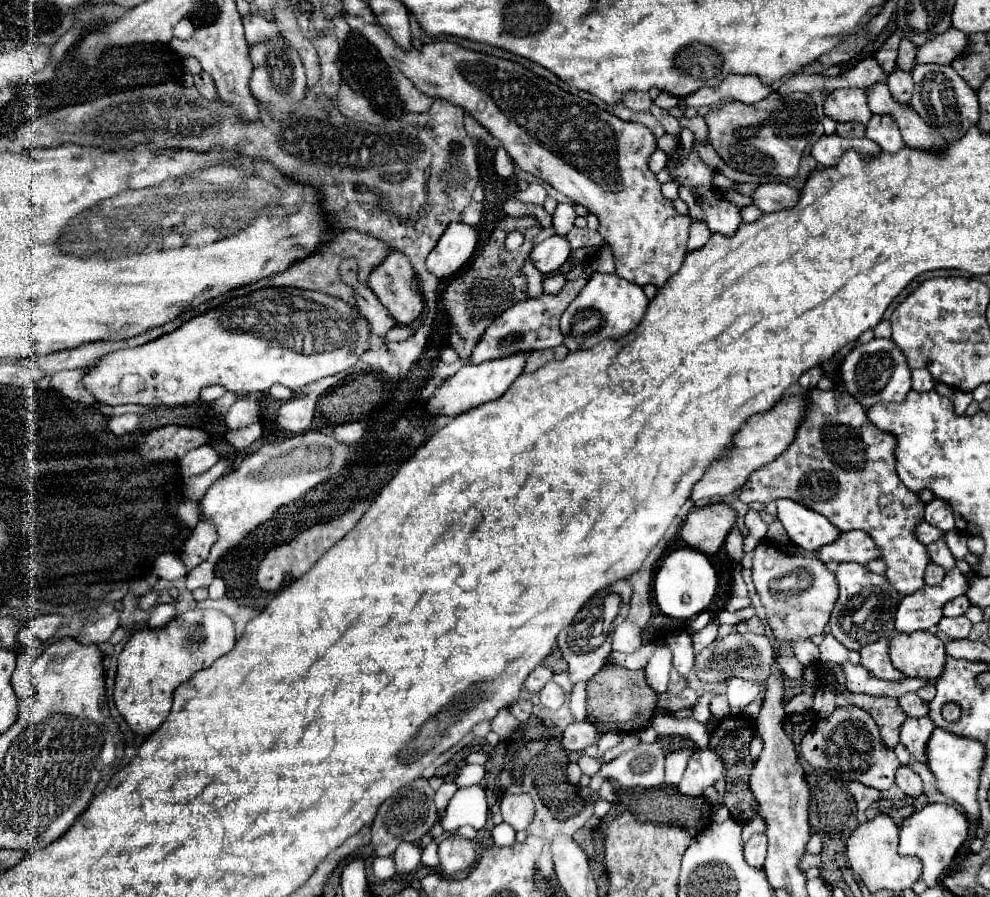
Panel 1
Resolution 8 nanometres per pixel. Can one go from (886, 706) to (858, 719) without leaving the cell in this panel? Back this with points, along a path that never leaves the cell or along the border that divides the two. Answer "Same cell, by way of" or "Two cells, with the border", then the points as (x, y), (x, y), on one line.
Two cells, with the border (837, 707), (854, 705), (870, 713), (879, 728), (883, 743), (887, 747), (893, 748)

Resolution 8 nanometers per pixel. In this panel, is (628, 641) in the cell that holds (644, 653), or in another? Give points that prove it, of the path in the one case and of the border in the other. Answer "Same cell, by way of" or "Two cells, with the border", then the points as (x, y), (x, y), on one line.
Two cells, with the border (612, 651), (634, 653), (637, 652), (637, 649), (641, 648), (641, 645), (644, 642)

